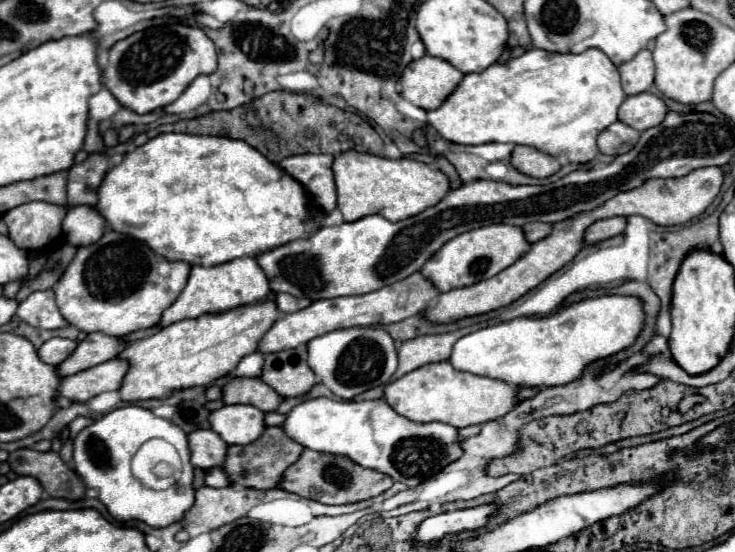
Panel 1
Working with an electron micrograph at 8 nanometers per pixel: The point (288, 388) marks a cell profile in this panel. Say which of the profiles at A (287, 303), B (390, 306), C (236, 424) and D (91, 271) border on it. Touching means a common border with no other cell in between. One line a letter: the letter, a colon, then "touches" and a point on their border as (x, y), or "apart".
A: apart
B: touches (286, 349)
C: apart
D: apart

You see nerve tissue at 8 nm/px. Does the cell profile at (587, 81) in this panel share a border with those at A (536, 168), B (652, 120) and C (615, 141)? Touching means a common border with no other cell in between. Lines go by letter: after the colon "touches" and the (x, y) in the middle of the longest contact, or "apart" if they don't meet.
A: touches (541, 151)
B: touches (620, 106)
C: touches (600, 133)

